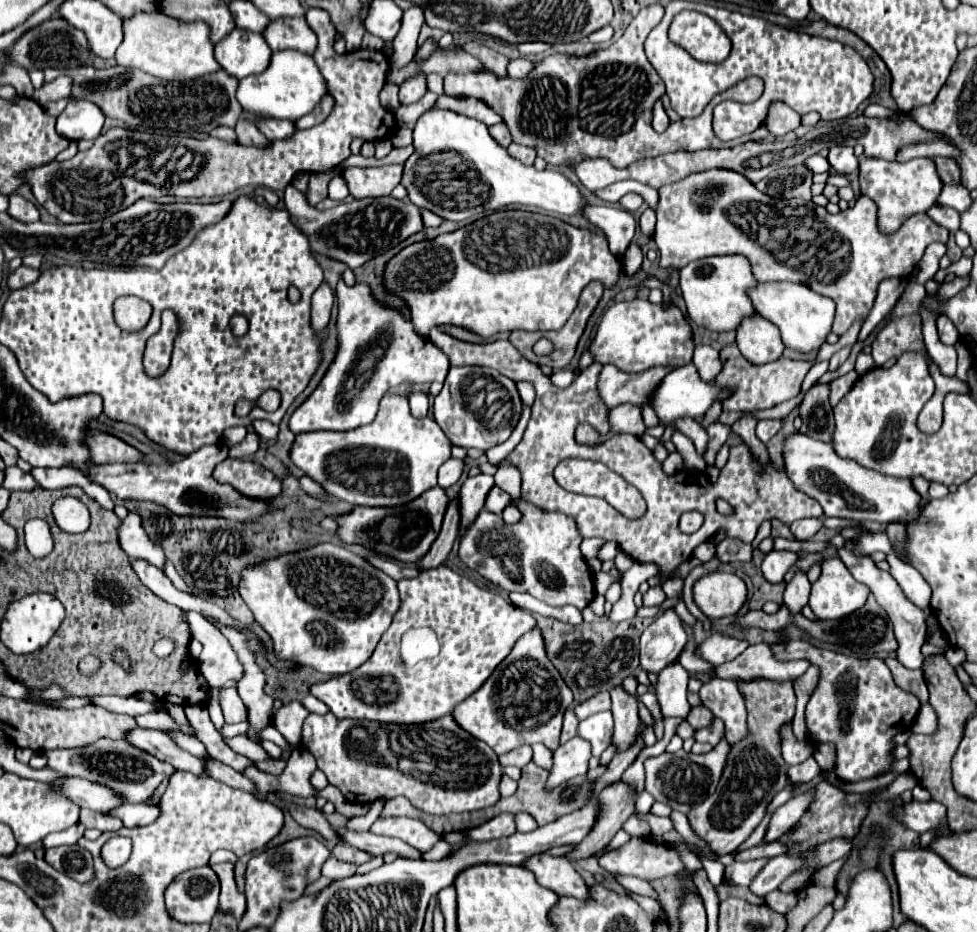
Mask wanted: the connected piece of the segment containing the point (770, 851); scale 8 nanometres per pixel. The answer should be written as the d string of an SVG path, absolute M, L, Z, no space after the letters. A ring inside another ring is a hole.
M771 841L771 843L761 843L761 845L755 845L751 849L745 849L745 851L739 851L737 853L737 861L749 861L749 859L759 859L759 857L775 857L775 855L783 855L787 853L787 845L783 847L783 843L779 841Z

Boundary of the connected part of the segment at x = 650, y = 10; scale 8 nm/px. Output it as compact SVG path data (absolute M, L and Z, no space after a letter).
M649 5L637 13L621 39L611 47L585 57L555 53L537 63L523 81L497 77L495 73L449 73L445 77L445 95L473 97L487 103L503 117L513 141L533 147L549 165L563 165L567 161L579 163L583 159L601 157L613 167L623 169L639 159L653 159L673 151L729 147L713 133L713 109L727 99L743 104L755 102L764 90L764 82L759 77L744 79L715 95L699 117L669 123L663 133L657 133L651 127L651 107L663 95L663 83L647 61L643 43L651 29L661 23L663 13L663 5Z

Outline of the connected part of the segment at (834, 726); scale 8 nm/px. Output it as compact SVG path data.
M787 641L783 645L769 643L775 659L807 659L819 667L819 681L809 697L805 719L809 737L815 743L835 743L835 773L845 783L871 779L891 765L891 737L907 731L921 707L919 699L901 689L883 659L857 659L829 649L817 649L805 641Z

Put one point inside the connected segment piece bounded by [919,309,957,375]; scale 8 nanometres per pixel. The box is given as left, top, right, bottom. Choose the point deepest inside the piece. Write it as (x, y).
(946, 357)

